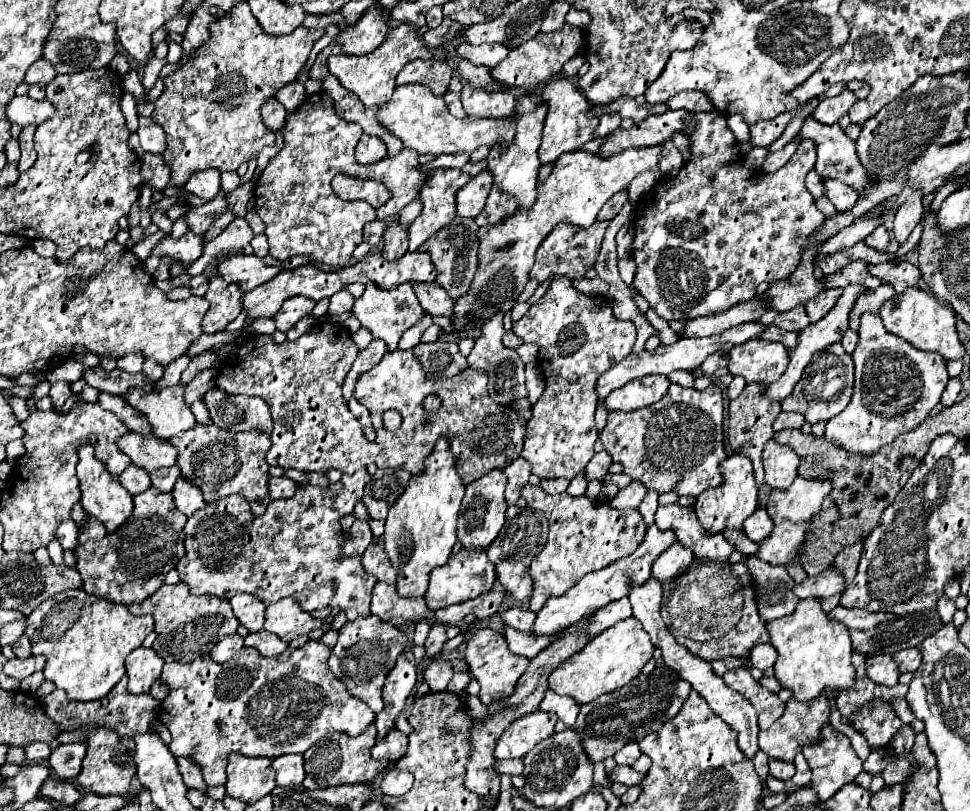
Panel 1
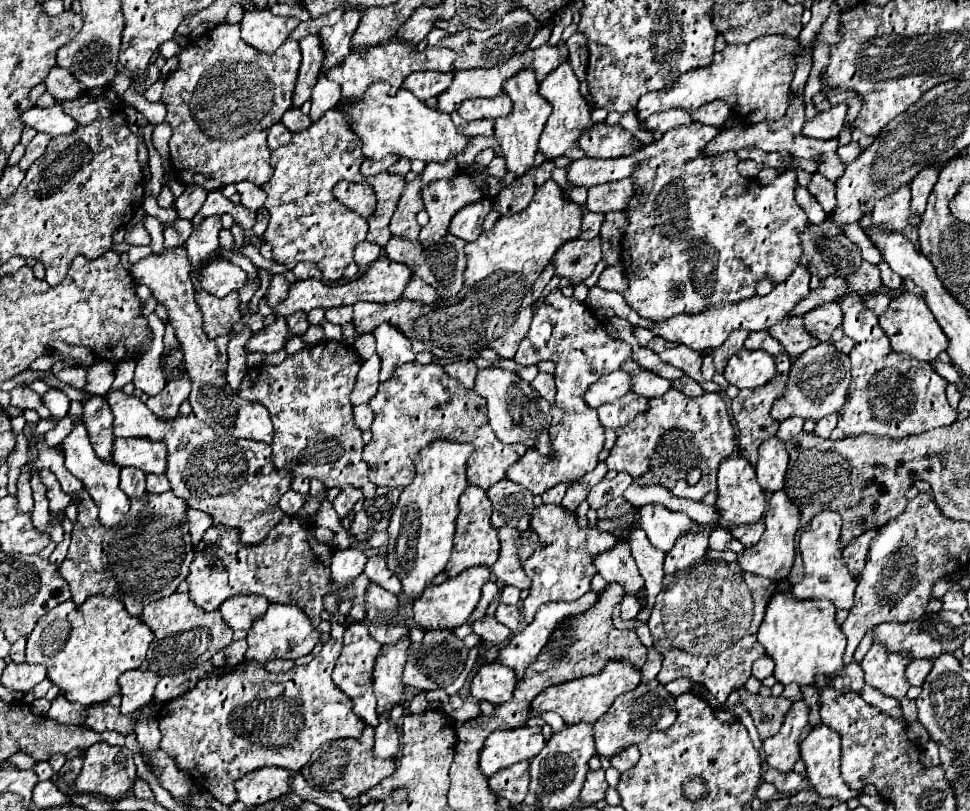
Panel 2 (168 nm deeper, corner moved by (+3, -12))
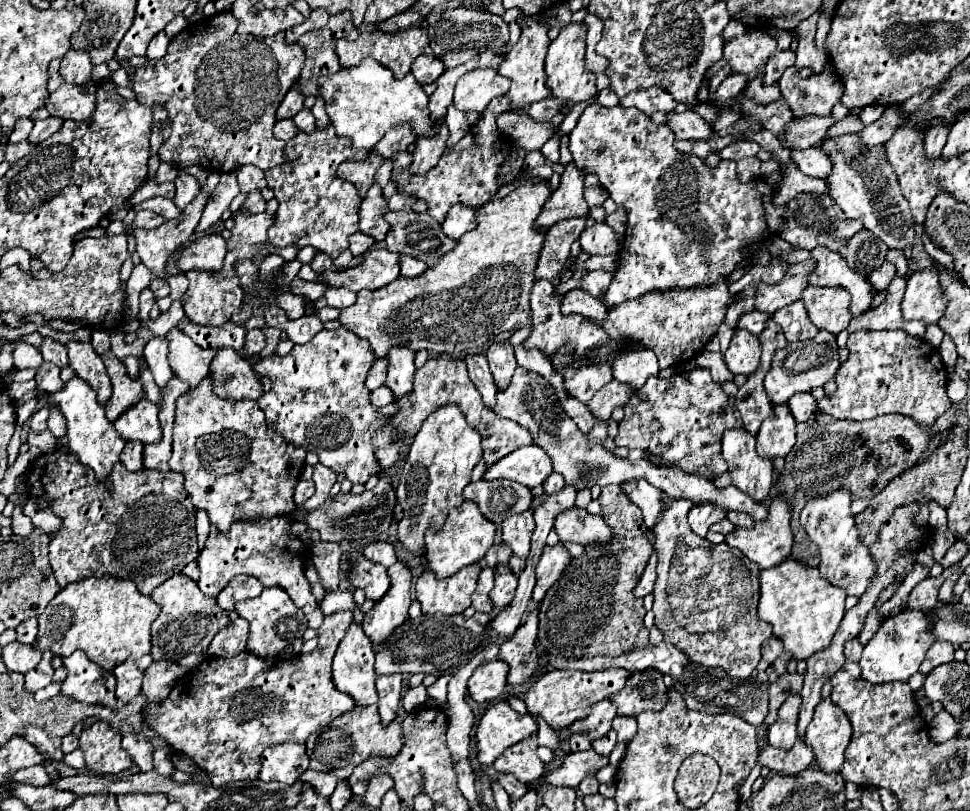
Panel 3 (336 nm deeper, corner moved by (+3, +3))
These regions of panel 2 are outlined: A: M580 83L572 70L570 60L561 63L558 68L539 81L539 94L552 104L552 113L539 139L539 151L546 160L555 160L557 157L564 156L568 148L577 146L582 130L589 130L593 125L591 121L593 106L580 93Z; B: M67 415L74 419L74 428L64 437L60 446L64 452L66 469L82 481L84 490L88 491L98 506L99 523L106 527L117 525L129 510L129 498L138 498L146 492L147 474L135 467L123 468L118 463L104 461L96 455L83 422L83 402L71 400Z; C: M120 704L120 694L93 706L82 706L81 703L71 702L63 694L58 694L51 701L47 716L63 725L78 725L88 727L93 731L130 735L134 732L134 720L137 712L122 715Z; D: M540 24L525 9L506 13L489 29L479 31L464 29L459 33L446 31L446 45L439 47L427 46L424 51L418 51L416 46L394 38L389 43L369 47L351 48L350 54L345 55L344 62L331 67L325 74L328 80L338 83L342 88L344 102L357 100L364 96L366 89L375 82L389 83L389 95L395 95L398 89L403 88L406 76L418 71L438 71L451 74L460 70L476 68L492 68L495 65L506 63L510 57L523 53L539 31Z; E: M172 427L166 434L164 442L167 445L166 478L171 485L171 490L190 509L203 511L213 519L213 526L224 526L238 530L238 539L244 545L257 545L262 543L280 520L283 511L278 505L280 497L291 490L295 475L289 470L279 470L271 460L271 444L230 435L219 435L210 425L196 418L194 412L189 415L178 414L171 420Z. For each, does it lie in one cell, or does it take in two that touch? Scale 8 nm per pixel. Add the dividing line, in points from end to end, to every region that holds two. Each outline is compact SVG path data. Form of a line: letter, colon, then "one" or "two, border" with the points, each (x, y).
A: one
B: two, border (122, 467), (119, 472), (118, 485), (128, 498)
C: one
D: two, border (441, 46), (449, 48), (456, 56), (452, 64), (453, 71)
E: one

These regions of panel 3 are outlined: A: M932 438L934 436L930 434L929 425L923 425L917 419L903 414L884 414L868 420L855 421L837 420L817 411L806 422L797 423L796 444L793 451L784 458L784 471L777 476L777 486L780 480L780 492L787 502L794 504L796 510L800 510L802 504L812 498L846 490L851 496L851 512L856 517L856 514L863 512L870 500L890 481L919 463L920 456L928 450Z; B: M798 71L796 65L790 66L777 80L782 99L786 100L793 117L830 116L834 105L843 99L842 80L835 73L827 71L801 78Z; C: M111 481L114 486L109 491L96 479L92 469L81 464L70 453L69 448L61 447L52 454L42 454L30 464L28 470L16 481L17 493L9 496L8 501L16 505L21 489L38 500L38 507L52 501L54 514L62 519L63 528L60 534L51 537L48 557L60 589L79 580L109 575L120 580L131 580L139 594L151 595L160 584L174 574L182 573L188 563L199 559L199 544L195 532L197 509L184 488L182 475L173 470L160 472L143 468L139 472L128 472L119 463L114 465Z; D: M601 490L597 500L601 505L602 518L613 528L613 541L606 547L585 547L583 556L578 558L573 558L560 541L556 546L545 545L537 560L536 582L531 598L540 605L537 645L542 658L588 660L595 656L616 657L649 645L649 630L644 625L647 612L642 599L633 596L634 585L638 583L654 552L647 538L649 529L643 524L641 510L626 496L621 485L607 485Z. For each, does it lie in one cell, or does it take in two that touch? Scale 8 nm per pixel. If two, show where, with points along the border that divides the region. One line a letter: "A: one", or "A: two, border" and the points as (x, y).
A: one
B: one
C: one
D: two, border (573, 558), (563, 571), (561, 577), (539, 602)

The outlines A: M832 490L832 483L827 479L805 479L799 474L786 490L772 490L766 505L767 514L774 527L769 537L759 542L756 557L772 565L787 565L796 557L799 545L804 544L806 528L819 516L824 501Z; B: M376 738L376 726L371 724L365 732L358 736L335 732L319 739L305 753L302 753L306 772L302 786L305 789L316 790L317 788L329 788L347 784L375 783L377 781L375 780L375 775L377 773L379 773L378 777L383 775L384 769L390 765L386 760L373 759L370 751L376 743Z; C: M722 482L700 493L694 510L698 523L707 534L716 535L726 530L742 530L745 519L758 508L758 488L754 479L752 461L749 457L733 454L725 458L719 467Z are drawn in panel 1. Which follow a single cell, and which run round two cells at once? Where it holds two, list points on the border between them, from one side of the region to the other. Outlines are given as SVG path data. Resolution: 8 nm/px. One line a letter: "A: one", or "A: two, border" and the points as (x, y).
A: one
B: one
C: one

